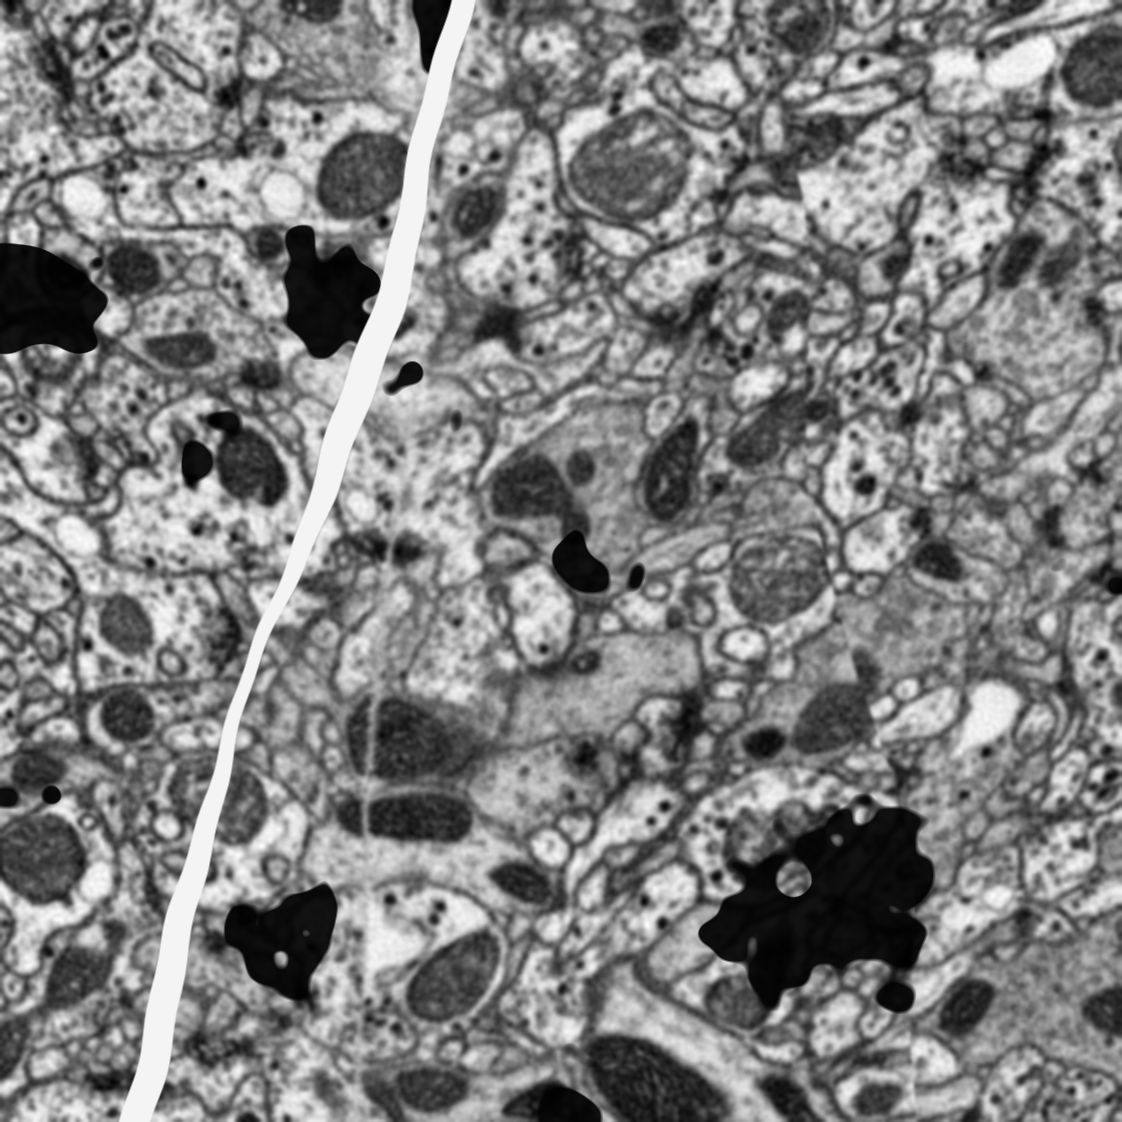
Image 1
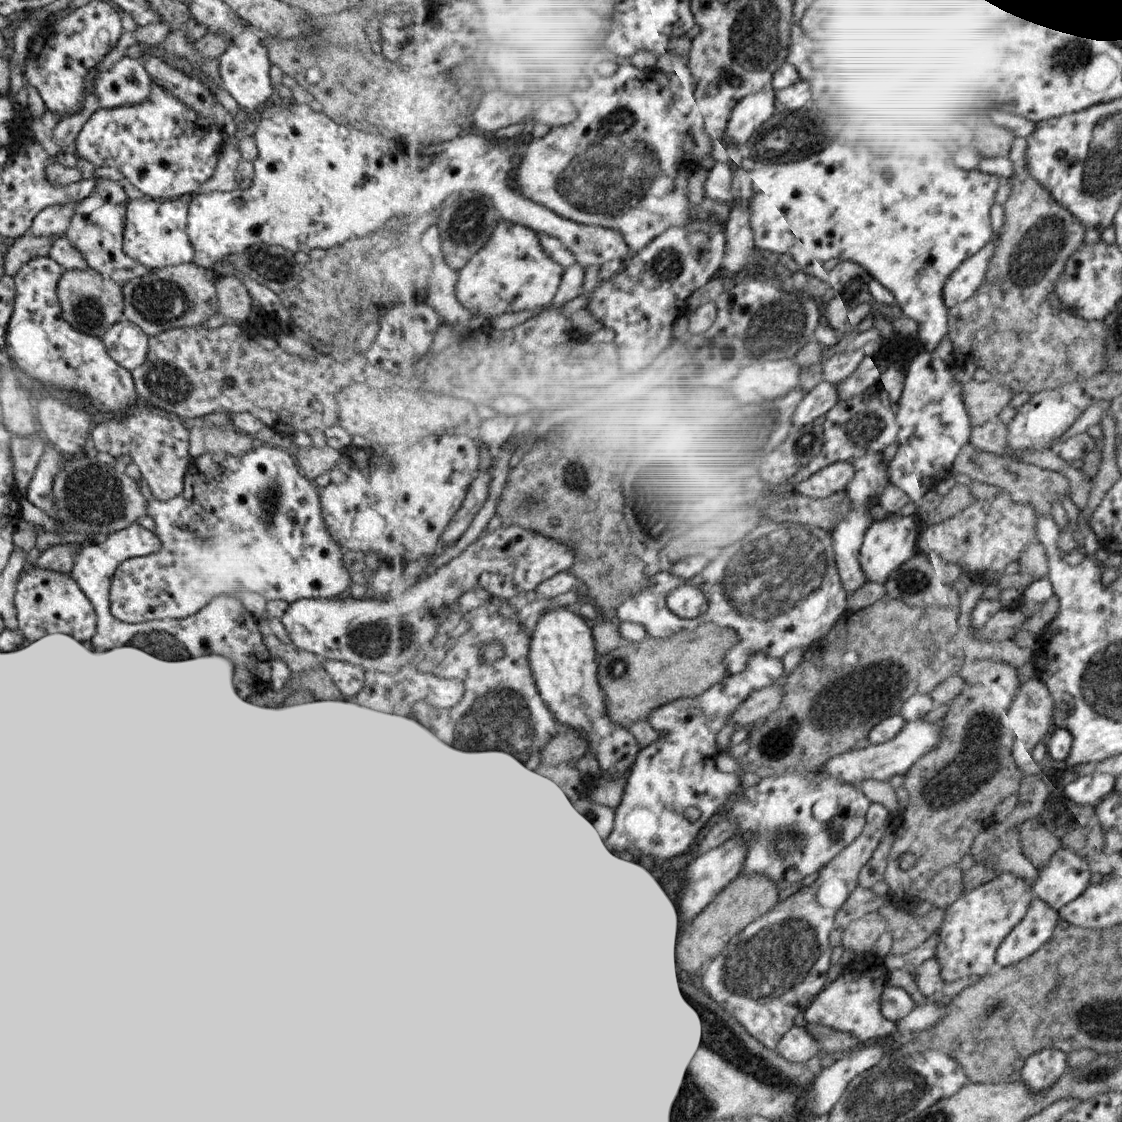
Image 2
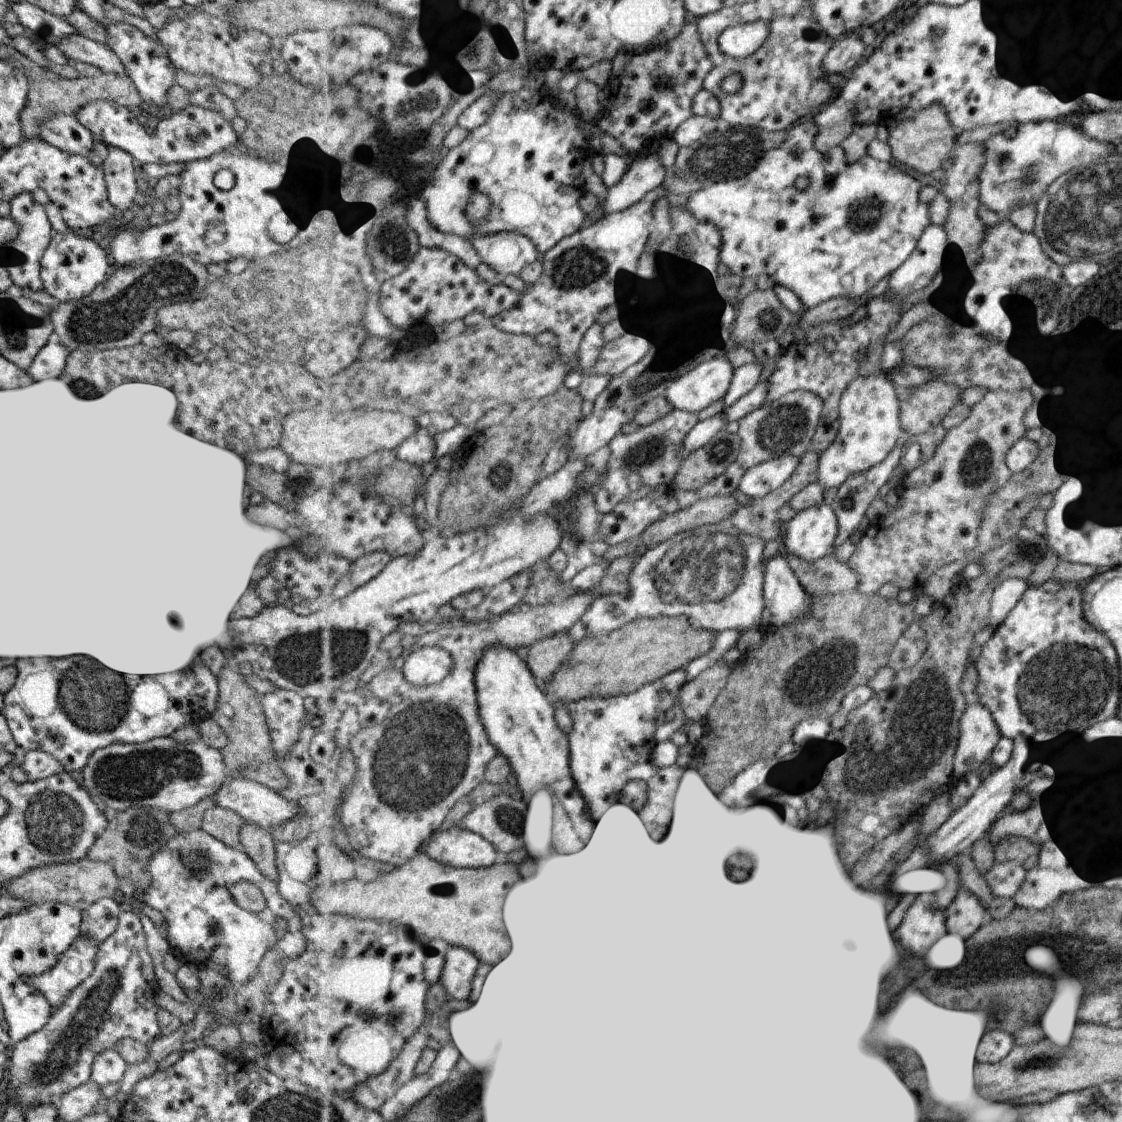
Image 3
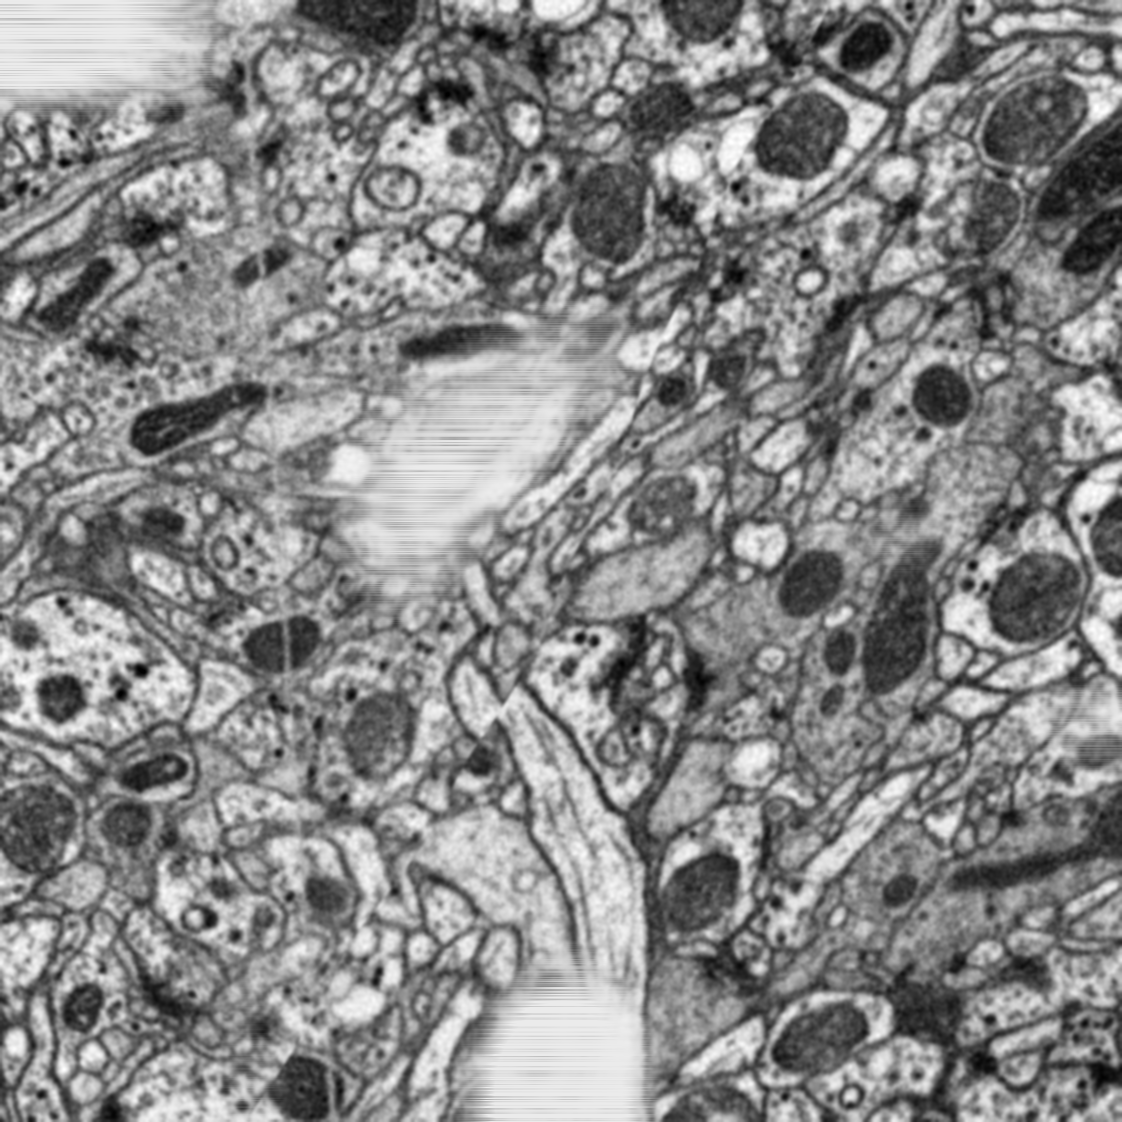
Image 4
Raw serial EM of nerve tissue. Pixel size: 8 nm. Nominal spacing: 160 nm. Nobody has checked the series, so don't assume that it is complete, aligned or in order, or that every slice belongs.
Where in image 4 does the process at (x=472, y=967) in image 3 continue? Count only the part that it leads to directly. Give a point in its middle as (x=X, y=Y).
(x=449, y=913)

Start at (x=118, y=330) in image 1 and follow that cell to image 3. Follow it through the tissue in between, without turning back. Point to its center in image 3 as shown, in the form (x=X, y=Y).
(x=49, y=362)

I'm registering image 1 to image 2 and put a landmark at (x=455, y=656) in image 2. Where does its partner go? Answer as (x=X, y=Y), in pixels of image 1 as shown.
(x=442, y=639)

